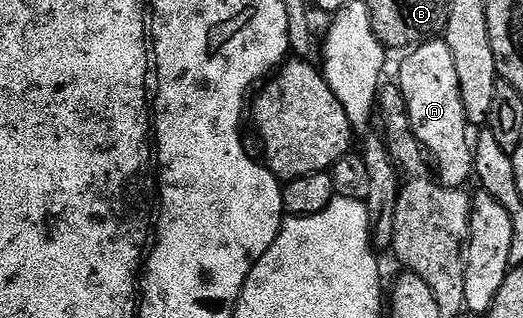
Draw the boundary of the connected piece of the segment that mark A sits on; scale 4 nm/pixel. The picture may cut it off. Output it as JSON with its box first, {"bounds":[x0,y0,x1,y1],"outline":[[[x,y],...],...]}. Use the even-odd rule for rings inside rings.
{"bounds":[396,38,474,189],"outline":[[[439,38],[409,49],[405,56],[406,61],[398,68],[396,83],[406,99],[412,130],[432,160],[434,155],[438,183],[444,188],[465,189],[474,176],[474,150],[472,136],[466,133],[468,121],[460,98],[460,78],[456,78],[452,50],[448,50],[445,39]]]}

